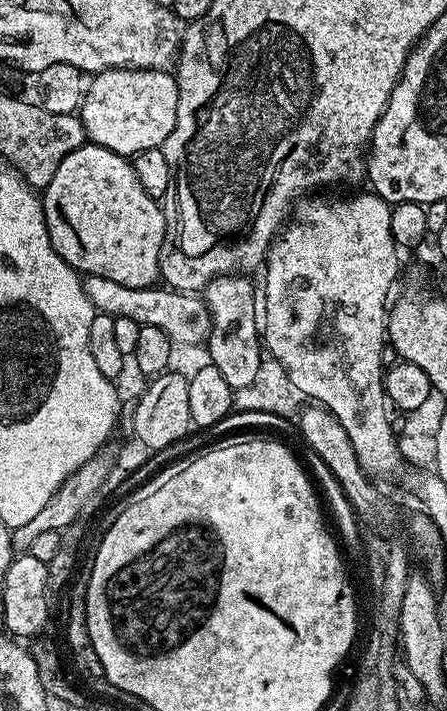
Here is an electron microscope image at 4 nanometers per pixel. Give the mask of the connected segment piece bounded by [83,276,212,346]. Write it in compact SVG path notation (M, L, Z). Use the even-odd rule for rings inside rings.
M84 276L83 282L86 298L90 298L97 313L105 316L134 318L134 322L140 325L158 326L170 337L173 345L203 345L212 334L212 316L208 313L207 304L199 295L169 290L164 286L131 288L121 286L110 278L98 278L97 276Z

